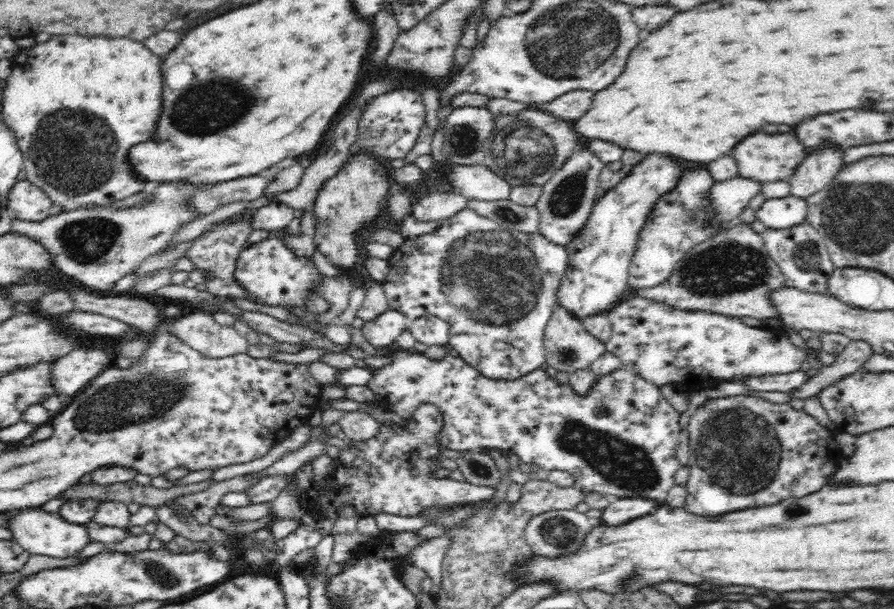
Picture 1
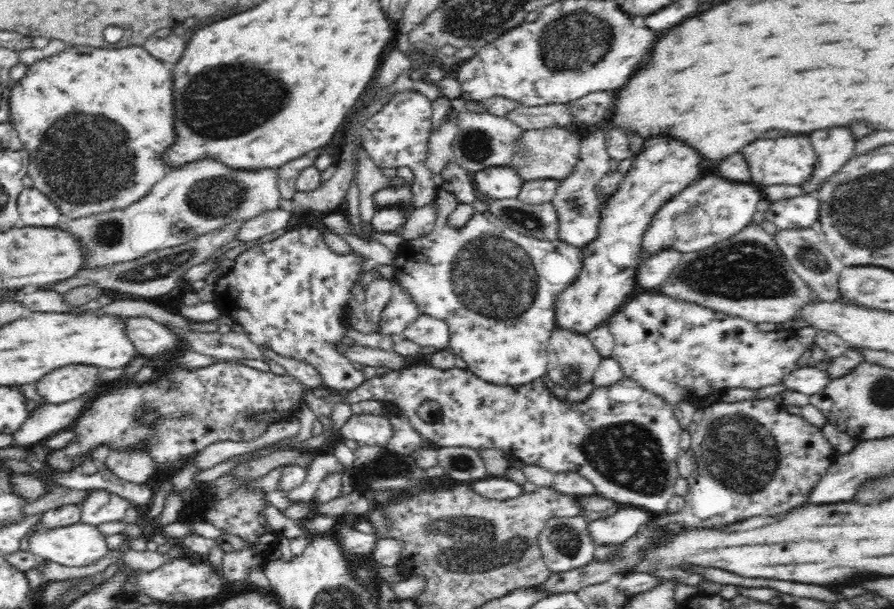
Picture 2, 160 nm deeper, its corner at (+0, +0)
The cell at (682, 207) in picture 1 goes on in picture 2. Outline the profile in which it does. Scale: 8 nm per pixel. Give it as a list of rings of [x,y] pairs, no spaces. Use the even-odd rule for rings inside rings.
[[[664,249],[641,261],[636,275],[638,289],[650,291],[650,288],[654,288],[654,291],[657,291],[680,264],[681,256],[682,253],[674,249]]]

